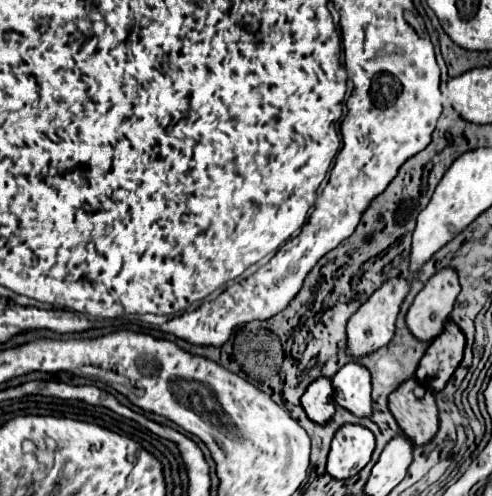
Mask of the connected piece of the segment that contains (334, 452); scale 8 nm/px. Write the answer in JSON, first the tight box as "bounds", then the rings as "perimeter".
{"bounds":[327,424,375,480],"perimeter":[[[343,424],[331,442],[327,472],[337,480],[351,478],[367,466],[373,450],[375,436],[369,428],[359,424]]]}

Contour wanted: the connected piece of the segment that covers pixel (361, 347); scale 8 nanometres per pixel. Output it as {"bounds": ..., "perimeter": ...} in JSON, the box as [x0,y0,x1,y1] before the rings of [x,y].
{"bounds":[347,278,411,356],"perimeter":[[[389,278],[379,290],[373,292],[373,296],[351,316],[351,320],[347,322],[347,346],[349,346],[349,354],[351,356],[365,356],[381,346],[385,346],[395,332],[395,320],[399,316],[401,304],[405,300],[405,296],[411,290],[411,278]]]}

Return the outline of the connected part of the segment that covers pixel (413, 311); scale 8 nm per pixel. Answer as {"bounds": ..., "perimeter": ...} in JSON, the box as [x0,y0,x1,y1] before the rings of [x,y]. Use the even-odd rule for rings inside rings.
{"bounds":[407,268,461,340],"perimeter":[[[443,268],[441,272],[433,274],[413,300],[407,314],[407,326],[413,336],[419,340],[433,340],[437,334],[441,334],[459,292],[461,284],[455,268]]]}

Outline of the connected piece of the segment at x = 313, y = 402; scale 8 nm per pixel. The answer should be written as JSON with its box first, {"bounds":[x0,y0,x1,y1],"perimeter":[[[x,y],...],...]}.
{"bounds":[301,376,335,424],"perimeter":[[[321,376],[315,382],[311,382],[307,386],[305,394],[301,396],[301,406],[307,412],[307,416],[317,424],[325,424],[327,420],[331,420],[331,416],[335,412],[331,378]]]}

